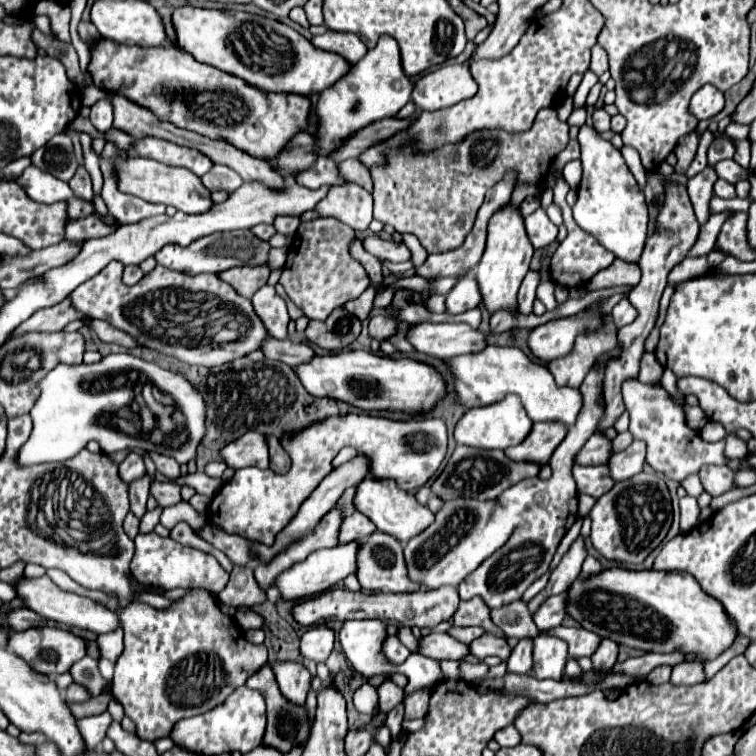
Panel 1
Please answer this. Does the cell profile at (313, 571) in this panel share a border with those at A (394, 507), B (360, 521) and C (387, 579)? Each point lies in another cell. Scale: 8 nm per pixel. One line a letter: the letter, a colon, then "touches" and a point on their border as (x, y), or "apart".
A: apart
B: touches (350, 541)
C: touches (357, 557)

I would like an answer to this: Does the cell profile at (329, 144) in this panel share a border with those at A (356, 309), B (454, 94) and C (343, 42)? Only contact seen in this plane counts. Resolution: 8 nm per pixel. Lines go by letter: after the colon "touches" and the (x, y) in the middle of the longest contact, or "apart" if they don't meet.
A: apart
B: touches (411, 92)
C: touches (361, 58)

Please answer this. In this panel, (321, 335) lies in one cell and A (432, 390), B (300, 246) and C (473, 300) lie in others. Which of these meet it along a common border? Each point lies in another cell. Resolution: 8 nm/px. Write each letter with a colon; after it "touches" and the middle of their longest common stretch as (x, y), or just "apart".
A: touches (340, 350)
B: touches (327, 316)
C: apart

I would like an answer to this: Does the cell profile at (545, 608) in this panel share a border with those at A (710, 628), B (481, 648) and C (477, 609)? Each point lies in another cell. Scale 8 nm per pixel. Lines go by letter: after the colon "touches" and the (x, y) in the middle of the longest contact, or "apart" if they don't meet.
A: touches (565, 604)
B: apart
C: apart

